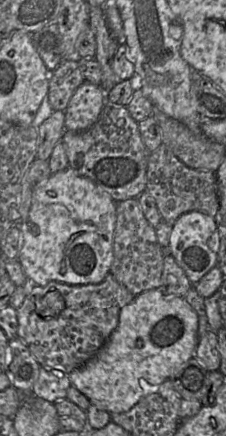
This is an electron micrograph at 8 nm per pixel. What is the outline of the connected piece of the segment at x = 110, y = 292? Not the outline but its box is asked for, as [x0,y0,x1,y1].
[16,273,135,373]

